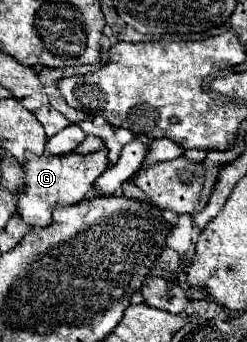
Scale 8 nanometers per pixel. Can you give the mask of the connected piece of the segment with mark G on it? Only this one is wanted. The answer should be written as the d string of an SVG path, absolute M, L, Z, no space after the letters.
M99 150L93 154L63 154L63 156L29 156L23 164L25 186L17 192L17 214L19 218L35 226L47 226L51 222L51 212L55 208L73 206L83 200L95 178L107 168L107 150Z

